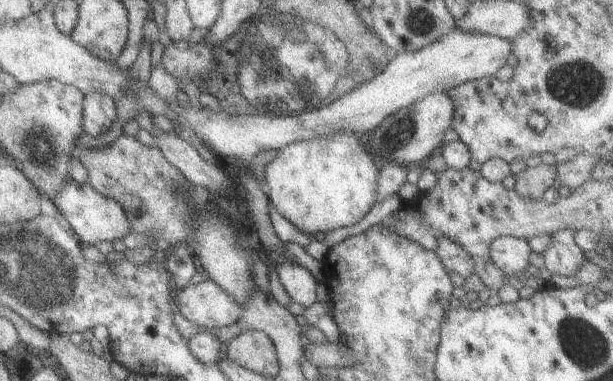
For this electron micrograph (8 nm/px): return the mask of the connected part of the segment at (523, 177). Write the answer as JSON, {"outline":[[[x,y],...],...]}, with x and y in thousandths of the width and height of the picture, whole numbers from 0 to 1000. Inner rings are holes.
{"outline":[[[883,425],[876,436],[860,436],[855,446],[835,457],[837,501],[847,517],[858,517],[858,522],[883,522],[884,507],[900,488],[907,465],[905,454],[907,430],[891,433]]]}

